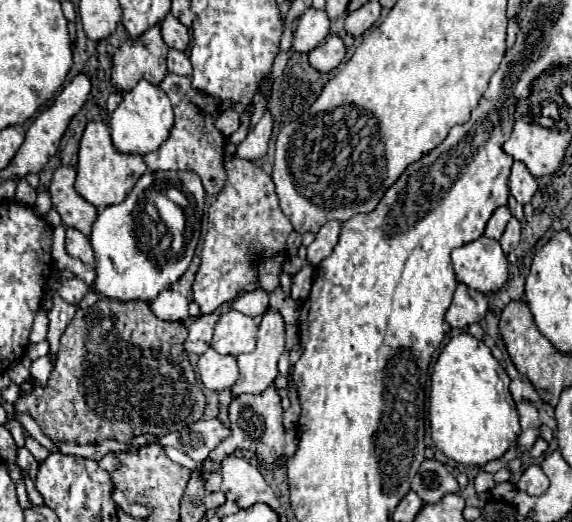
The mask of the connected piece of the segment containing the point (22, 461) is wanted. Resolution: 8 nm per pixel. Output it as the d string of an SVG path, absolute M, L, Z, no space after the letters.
M18 447L16 463L18 463L18 465L20 465L20 469L22 469L24 473L28 473L32 479L34 479L34 475L38 473L38 461L34 459L34 455L32 455L26 447Z

